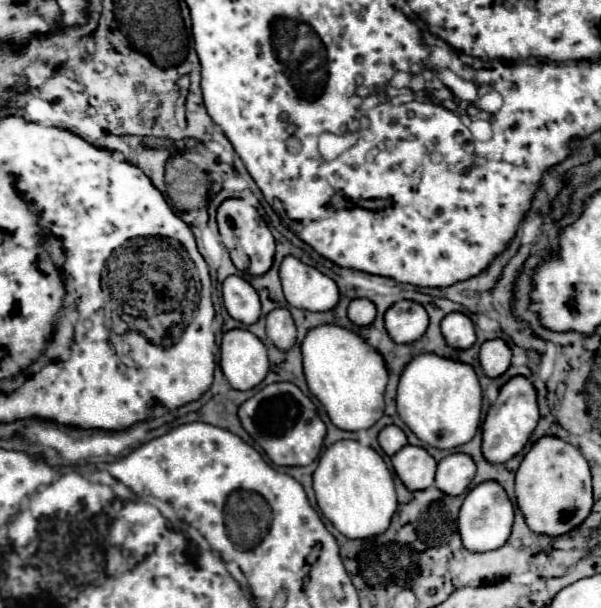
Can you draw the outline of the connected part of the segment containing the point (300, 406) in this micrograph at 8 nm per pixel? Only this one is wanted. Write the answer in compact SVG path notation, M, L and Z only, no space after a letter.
M294 383L266 385L240 405L238 417L256 445L260 445L270 461L280 467L304 467L320 455L326 425L318 417L314 403Z

